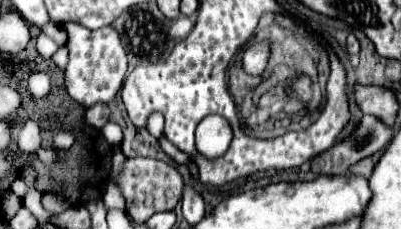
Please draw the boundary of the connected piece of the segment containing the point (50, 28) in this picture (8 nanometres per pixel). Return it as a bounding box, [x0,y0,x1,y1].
[41,23,67,47]

